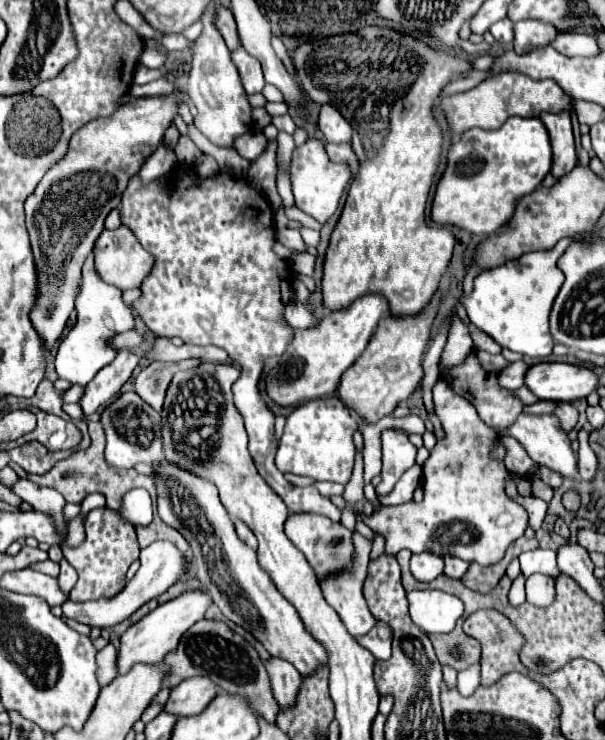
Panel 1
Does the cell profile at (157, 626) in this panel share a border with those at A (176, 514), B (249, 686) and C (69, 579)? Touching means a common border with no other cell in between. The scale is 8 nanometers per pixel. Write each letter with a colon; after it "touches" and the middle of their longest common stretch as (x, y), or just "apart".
A: touches (209, 592)
B: touches (182, 636)
C: apart

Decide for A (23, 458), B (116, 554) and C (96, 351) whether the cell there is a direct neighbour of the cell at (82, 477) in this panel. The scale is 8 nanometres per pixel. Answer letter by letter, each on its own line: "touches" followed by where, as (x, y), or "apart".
A: touches (35, 473)
B: touches (111, 509)
C: apart

